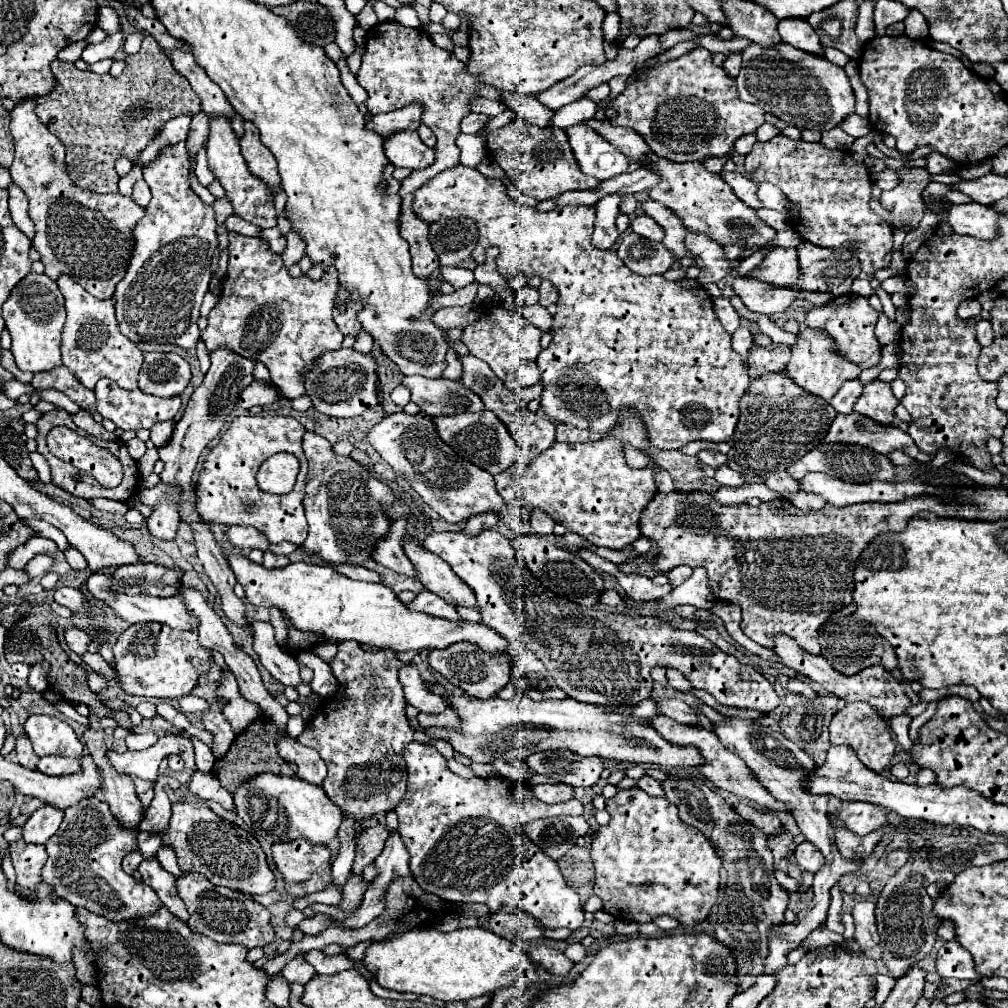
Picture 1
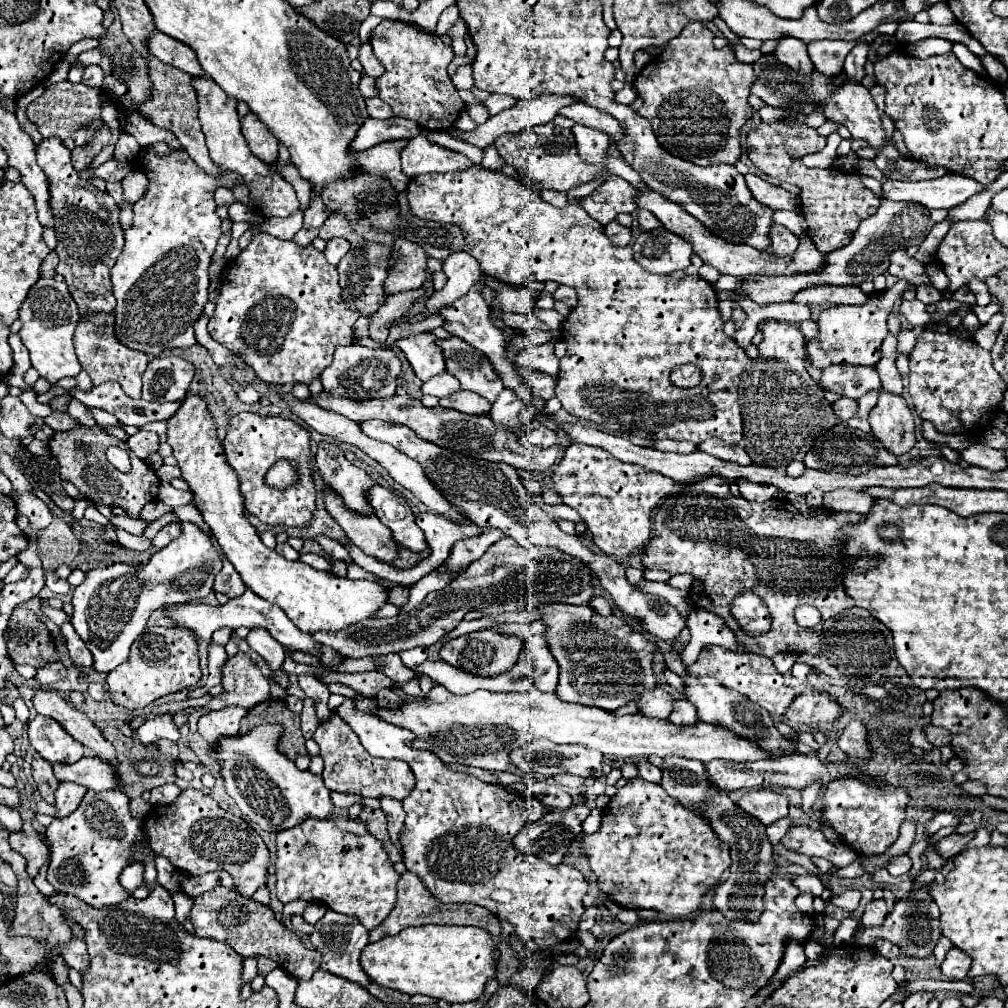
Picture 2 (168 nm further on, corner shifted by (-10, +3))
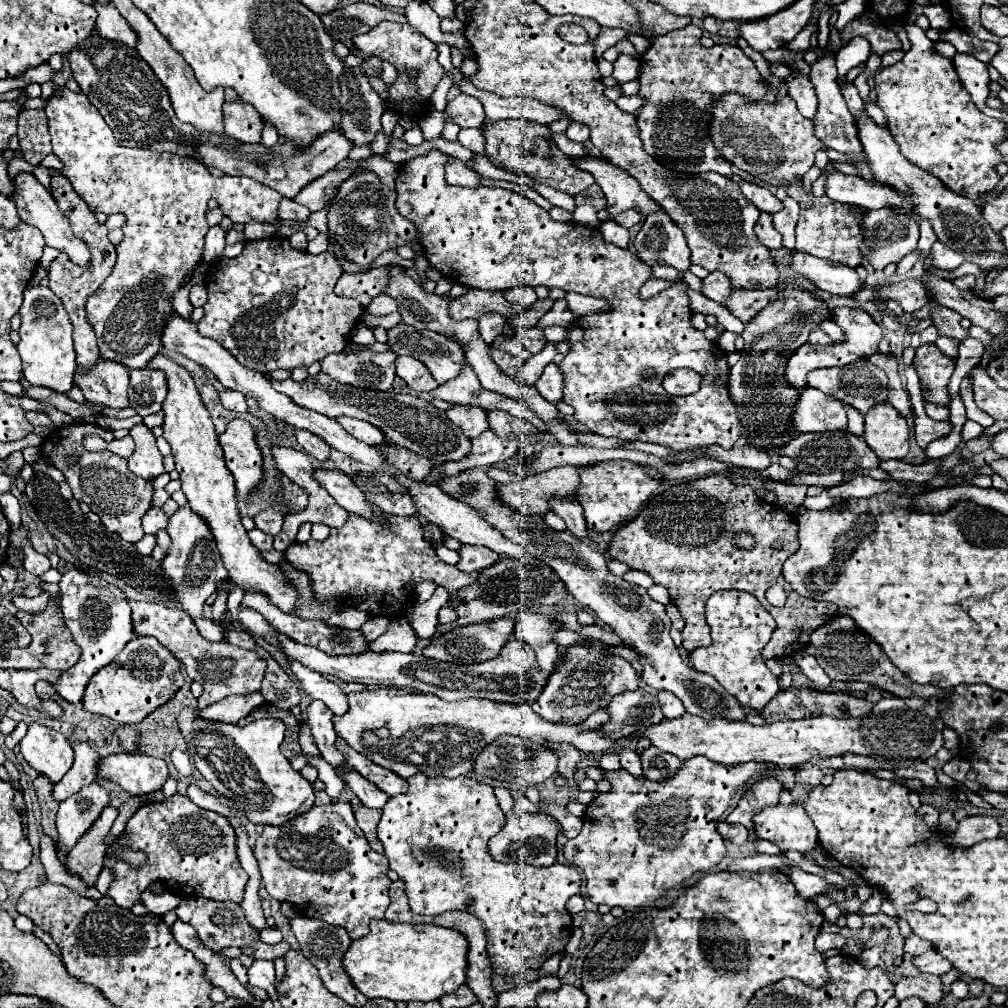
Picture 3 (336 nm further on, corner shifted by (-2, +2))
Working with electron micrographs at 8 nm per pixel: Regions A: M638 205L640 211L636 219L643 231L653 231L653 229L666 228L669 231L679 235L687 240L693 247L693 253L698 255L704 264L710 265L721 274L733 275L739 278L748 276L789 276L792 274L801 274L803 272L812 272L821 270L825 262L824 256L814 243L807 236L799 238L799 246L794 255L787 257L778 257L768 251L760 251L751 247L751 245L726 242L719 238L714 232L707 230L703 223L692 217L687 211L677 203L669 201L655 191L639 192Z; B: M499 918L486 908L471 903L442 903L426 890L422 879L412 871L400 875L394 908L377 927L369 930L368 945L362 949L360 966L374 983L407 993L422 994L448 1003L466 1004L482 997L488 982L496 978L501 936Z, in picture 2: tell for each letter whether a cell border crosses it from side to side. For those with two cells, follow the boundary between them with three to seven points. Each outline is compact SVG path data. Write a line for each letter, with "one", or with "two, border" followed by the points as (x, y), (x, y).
A: two, border (640, 208), (649, 210), (663, 227)
B: two, border (368, 942), (395, 934), (408, 926), (433, 923), (479, 926), (489, 933), (497, 947)

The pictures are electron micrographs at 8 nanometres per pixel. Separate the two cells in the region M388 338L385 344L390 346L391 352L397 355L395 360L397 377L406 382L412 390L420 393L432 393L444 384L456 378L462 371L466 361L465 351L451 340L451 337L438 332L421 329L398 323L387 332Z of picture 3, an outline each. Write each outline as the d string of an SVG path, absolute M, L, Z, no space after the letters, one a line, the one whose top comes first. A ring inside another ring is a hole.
M403 323L392 326L387 333L388 338L385 344L390 346L391 352L394 352L397 357L413 356L414 359L420 360L439 384L449 382L460 375L466 361L465 351L459 346L459 343L452 341L451 337L430 330L418 330Z
M413 356L397 357L395 366L397 377L416 392L432 393L440 386L439 382L432 377L430 370Z

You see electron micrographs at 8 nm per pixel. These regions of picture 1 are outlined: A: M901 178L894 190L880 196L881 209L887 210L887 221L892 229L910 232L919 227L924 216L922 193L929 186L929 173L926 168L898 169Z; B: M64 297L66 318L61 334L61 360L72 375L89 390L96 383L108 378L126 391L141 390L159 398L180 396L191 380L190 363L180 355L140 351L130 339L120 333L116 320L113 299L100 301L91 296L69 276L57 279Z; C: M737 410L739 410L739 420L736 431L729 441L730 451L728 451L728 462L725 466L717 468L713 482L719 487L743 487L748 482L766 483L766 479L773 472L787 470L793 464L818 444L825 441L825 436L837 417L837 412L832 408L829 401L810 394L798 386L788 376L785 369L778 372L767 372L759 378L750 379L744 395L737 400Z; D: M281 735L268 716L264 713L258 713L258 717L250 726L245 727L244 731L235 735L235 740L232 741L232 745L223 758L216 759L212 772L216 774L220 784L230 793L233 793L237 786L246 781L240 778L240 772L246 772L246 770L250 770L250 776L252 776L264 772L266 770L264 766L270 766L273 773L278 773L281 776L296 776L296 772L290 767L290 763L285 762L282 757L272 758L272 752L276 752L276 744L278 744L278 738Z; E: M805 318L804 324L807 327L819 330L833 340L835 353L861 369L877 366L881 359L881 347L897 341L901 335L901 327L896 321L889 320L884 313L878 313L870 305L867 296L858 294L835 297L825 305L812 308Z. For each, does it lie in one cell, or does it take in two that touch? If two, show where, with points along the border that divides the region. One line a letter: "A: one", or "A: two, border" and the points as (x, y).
A: one
B: two, border (143, 354), (136, 379), (138, 388)
C: two, border (726, 465), (738, 471), (748, 481)
D: one
E: two, border (879, 313), (874, 326), (874, 333), (880, 347)

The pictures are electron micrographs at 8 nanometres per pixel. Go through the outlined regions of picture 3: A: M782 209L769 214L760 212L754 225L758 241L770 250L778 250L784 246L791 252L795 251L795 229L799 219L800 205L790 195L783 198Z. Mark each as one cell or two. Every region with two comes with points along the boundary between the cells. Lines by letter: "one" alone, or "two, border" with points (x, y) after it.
A: two, border (773, 215), (773, 227), (781, 235), (783, 245)

